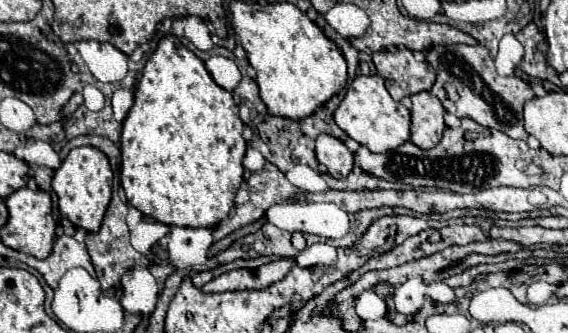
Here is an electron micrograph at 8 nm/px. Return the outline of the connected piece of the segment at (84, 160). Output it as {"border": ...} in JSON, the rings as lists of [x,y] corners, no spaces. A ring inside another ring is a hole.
{"border":[[[91,146],[73,148],[63,164],[55,170],[51,188],[59,200],[59,212],[71,220],[71,224],[85,228],[87,232],[97,232],[101,228],[101,220],[111,200],[111,180],[113,172],[107,156]]]}

